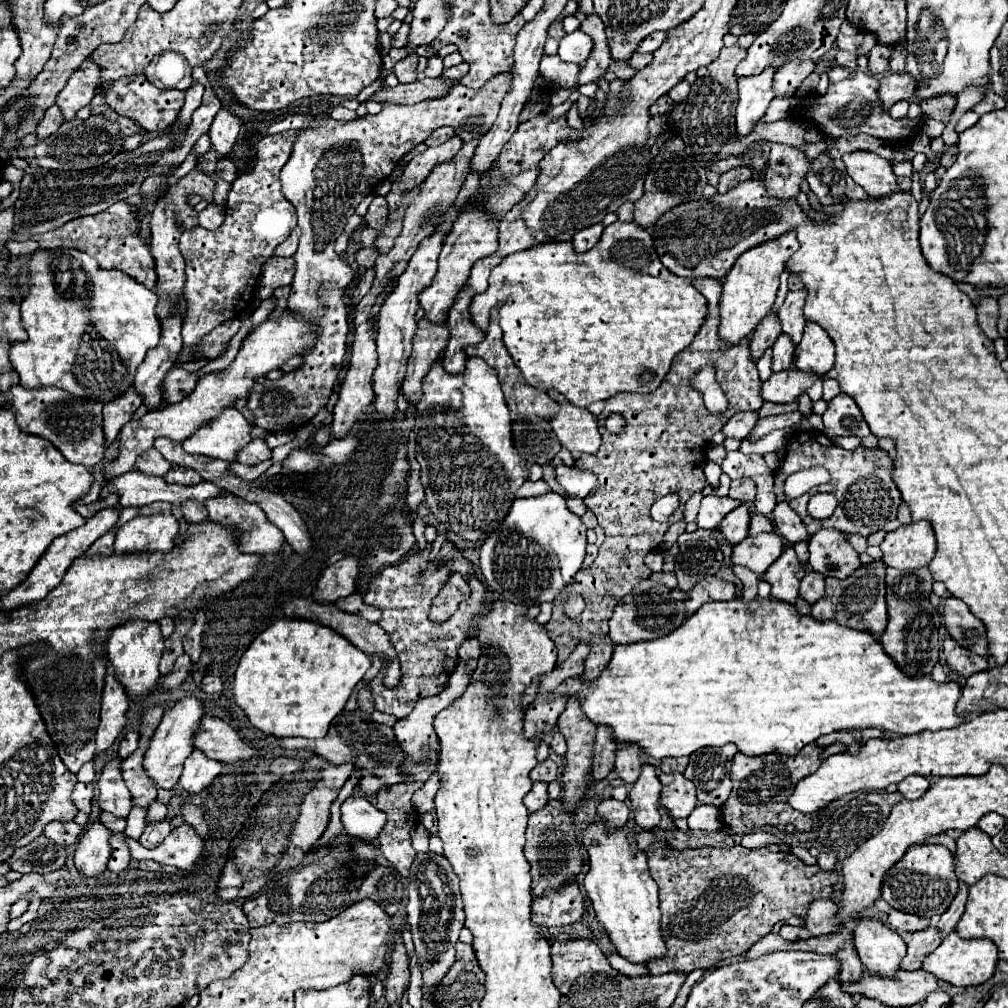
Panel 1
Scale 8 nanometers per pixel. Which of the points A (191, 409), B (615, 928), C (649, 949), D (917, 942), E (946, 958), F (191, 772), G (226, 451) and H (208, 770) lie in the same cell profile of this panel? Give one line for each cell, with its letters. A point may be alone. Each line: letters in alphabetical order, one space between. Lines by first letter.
A
B C
D
E
F H
G

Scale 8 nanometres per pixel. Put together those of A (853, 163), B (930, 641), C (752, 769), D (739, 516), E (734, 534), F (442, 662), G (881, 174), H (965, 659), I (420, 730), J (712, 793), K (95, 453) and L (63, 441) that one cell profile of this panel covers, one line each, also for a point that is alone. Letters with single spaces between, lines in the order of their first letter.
A G
B
C
D E
F
H
I
J
K L

